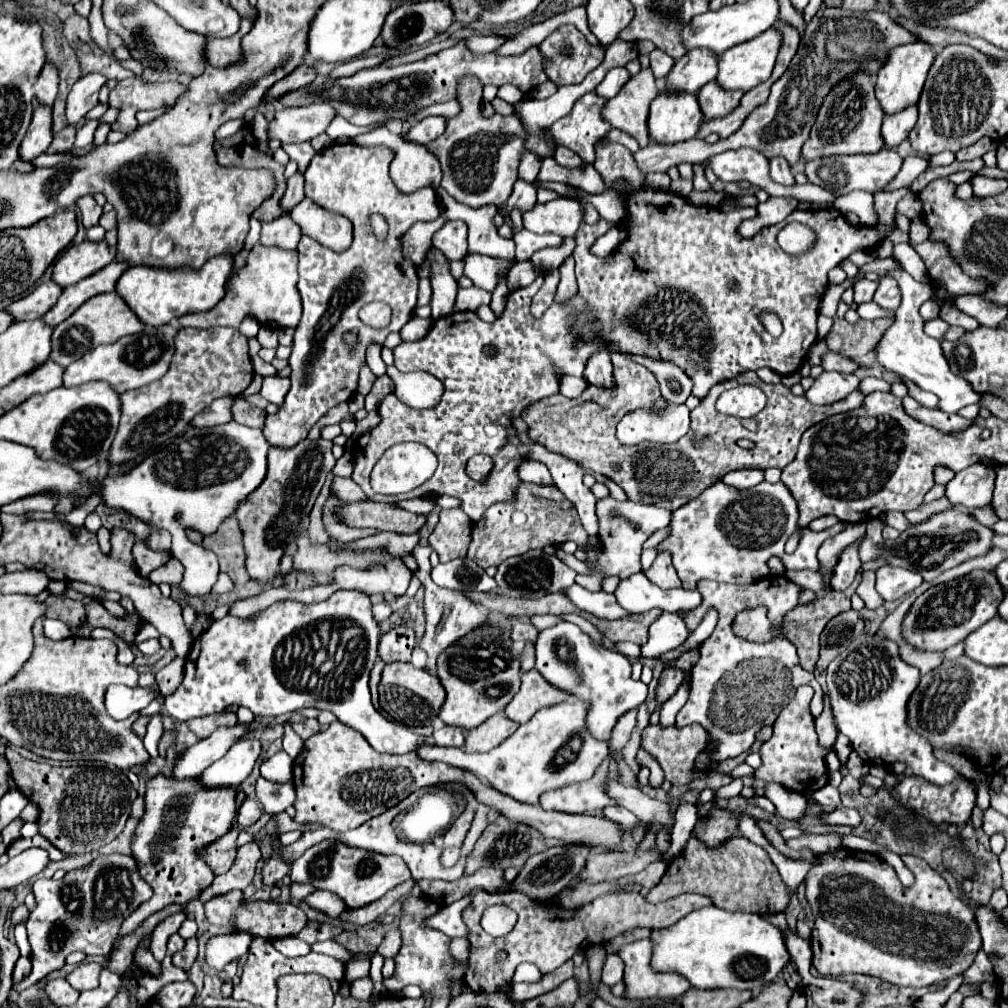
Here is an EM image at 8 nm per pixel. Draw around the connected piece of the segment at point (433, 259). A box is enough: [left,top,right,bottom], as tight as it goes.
[425,248,457,320]

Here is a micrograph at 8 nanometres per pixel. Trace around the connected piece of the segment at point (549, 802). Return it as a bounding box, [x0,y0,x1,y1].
[541,758,615,814]

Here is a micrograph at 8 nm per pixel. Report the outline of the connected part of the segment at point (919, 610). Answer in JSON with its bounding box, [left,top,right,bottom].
[901,570,1003,652]

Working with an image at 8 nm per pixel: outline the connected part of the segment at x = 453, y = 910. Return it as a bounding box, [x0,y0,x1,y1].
[423,888,483,936]

